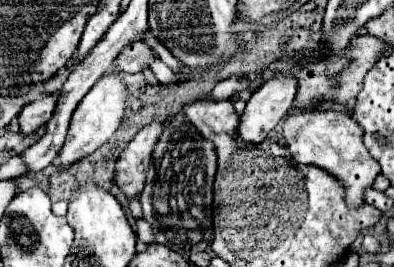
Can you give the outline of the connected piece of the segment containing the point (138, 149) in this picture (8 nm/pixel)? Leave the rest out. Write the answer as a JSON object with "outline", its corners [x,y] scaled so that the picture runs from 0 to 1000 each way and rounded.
{"outline":[[[388,449],[378,472],[353,487],[348,509],[327,532],[327,547],[307,569],[297,599],[292,682],[322,742],[348,742],[363,719],[388,539],[398,539],[398,509],[409,509],[409,479],[414,457]]]}

